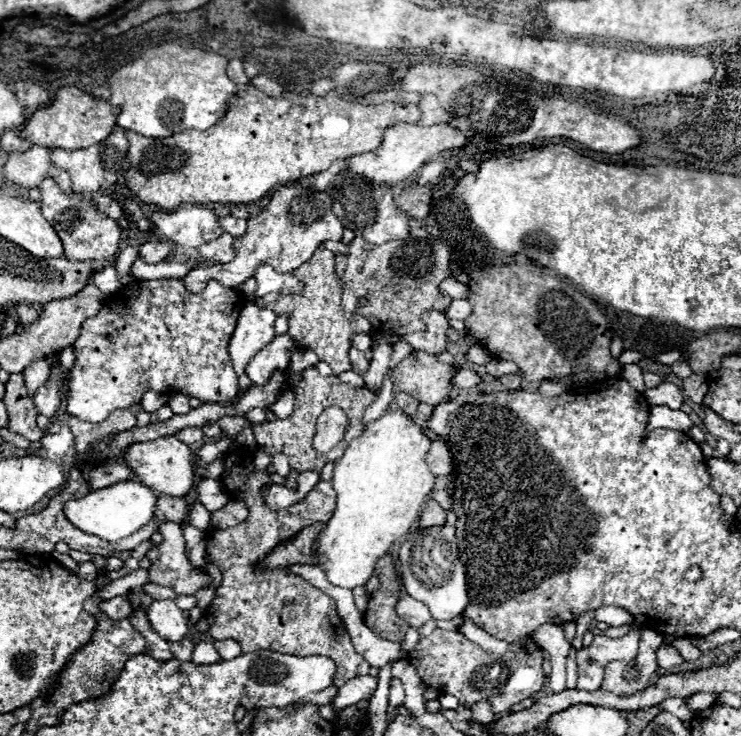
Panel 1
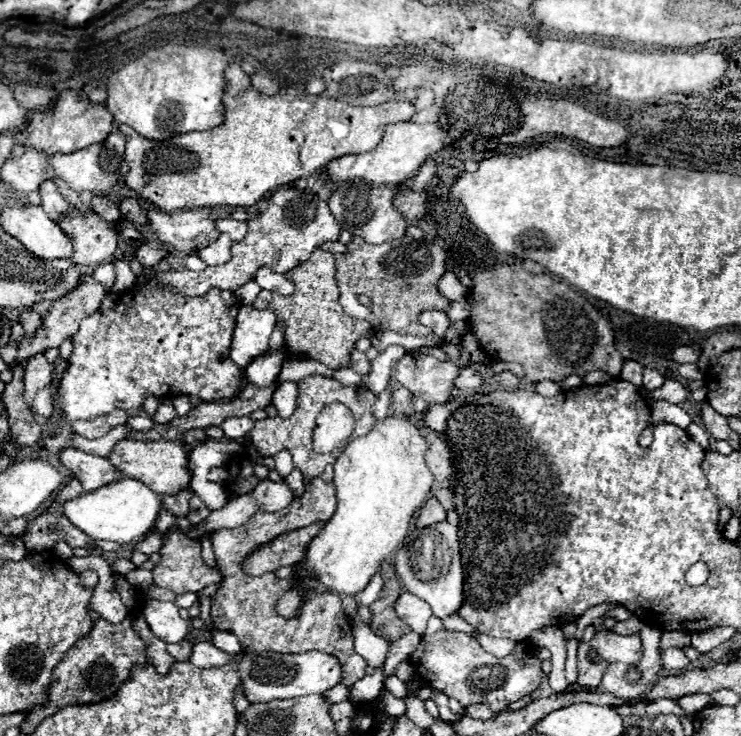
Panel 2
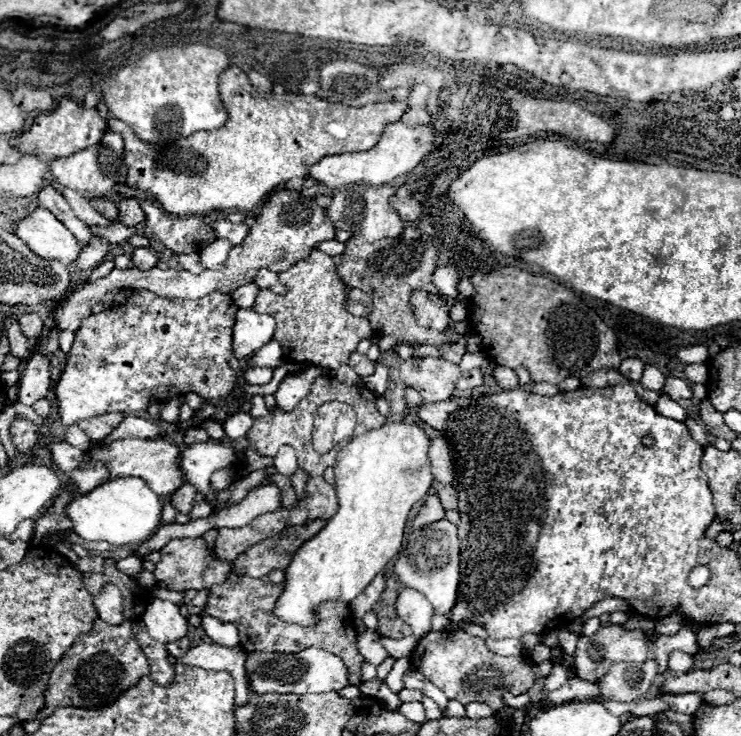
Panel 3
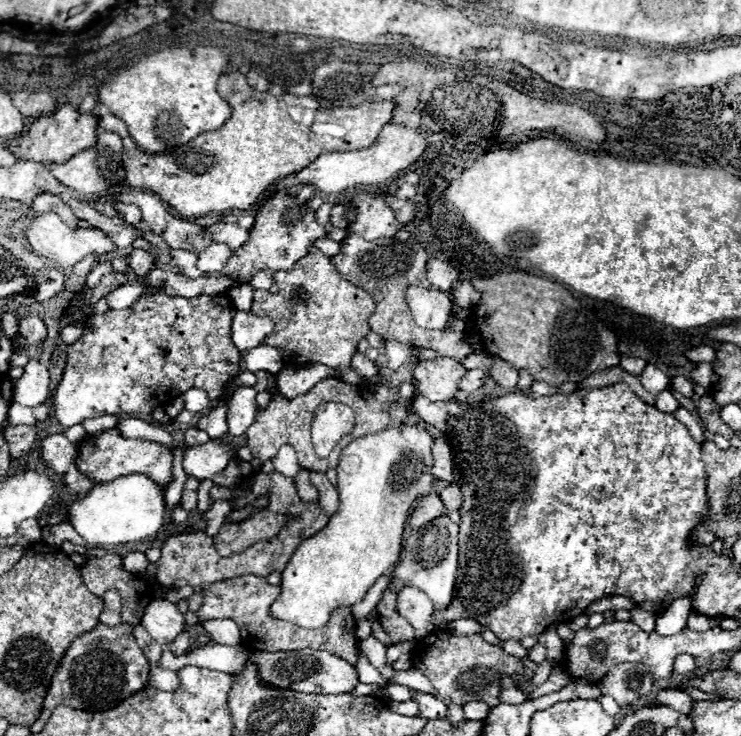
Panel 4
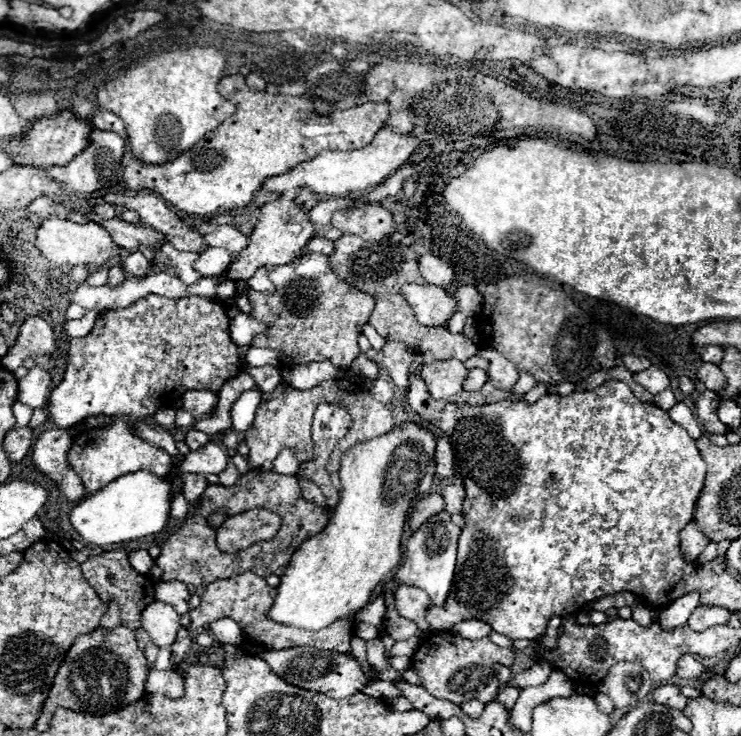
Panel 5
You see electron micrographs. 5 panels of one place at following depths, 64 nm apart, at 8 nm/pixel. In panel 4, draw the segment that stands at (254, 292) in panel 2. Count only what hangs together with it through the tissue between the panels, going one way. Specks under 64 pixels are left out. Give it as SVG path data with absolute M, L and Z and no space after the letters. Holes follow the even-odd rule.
M242 284L238 288L232 288L228 296L237 310L250 312L253 292L254 288L250 284Z

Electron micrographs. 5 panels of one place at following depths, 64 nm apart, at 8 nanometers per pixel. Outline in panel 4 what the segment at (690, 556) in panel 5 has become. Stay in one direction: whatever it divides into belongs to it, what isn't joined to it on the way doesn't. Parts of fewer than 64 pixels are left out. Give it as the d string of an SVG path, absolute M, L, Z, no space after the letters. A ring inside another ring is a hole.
M698 526L694 536L690 536L690 542L698 542L698 544L712 544L716 540L715 534L707 526Z

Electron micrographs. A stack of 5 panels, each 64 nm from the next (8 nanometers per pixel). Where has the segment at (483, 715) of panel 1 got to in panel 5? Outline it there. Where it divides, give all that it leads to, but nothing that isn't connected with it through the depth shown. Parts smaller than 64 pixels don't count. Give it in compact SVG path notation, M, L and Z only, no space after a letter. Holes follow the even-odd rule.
M470 700L470 702L466 702L466 704L462 704L460 708L462 708L462 712L464 714L468 714L470 718L478 718L482 712L484 712L484 702L478 702L478 700Z

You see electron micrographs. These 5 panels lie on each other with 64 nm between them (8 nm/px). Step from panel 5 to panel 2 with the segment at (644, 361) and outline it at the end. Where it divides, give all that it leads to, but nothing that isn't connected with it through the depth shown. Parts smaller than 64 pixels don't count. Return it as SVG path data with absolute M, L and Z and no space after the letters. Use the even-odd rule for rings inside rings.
M624 360L622 364L622 372L620 372L620 378L634 384L636 388L642 386L642 364L636 362L636 360Z

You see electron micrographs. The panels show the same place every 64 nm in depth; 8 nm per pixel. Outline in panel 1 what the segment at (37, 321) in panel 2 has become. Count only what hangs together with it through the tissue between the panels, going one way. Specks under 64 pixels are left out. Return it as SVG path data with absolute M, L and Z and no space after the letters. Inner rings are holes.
M18 304L16 310L18 310L18 318L20 318L22 326L30 326L32 322L38 320L38 312L32 306L28 306L28 304Z

